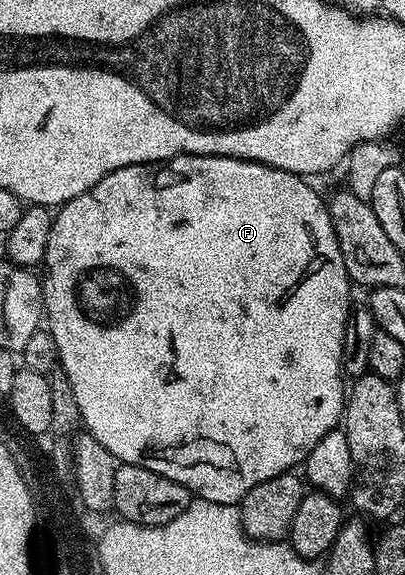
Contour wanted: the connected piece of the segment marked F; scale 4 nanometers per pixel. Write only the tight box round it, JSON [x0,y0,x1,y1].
[41,153,353,506]

